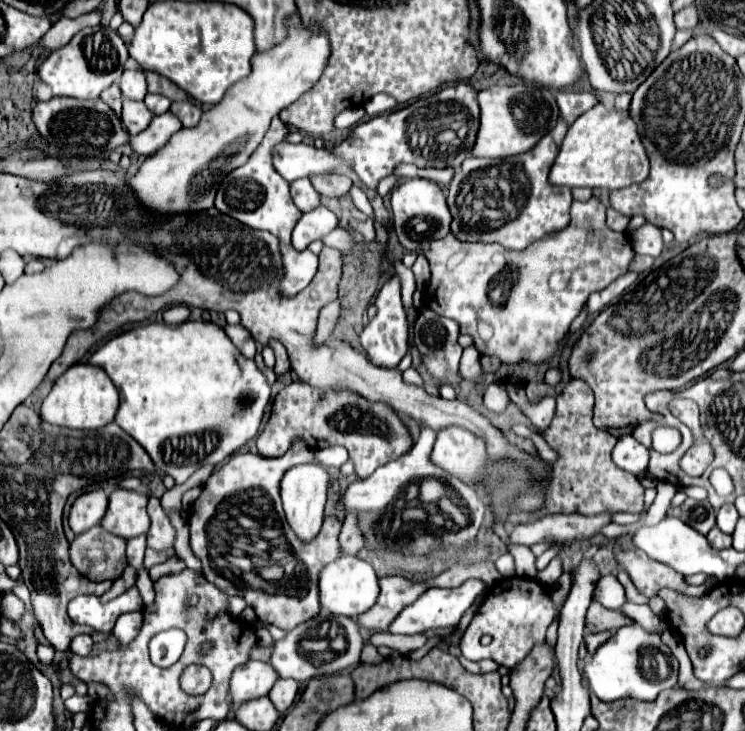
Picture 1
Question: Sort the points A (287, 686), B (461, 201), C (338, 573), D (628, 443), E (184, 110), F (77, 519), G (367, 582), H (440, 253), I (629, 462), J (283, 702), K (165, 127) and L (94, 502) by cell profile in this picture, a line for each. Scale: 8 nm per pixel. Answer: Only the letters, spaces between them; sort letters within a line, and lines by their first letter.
A J
B
C G
D I
E
F L
H
K

